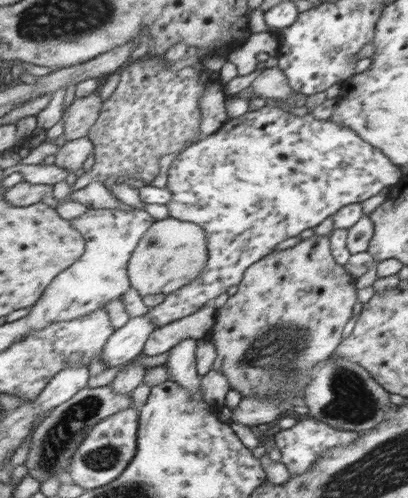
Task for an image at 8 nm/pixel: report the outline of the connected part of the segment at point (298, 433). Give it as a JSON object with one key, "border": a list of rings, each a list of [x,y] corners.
{"border":[[[304,417],[302,420],[296,421],[292,427],[279,430],[275,434],[275,448],[281,452],[280,463],[287,468],[289,475],[297,476],[306,473],[326,450],[339,446],[345,447],[360,437],[360,434],[362,433],[358,431],[335,429],[326,423],[317,421],[317,419],[311,419],[311,417],[306,419]]]}

